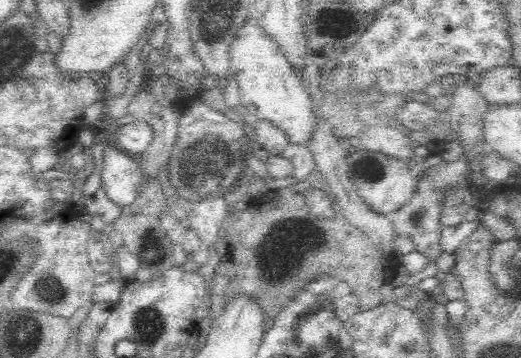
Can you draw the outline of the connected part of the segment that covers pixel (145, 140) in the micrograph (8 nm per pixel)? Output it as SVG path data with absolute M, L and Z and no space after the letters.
M125 120L115 133L115 144L123 152L137 157L153 143L153 129L147 120Z

